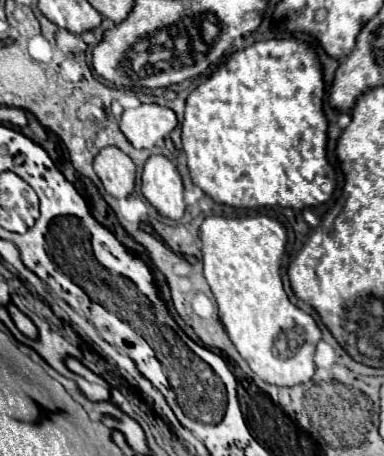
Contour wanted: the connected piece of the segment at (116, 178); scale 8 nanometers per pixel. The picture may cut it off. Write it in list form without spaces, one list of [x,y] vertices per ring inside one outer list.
[[[103,148],[93,166],[105,190],[113,198],[127,198],[135,190],[135,162],[119,148]]]

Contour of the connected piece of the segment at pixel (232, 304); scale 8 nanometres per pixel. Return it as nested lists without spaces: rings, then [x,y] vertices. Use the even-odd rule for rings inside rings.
[[[269,216],[253,218],[205,218],[200,227],[203,273],[219,306],[219,318],[247,360],[249,368],[269,384],[297,386],[315,374],[315,346],[321,330],[311,314],[289,302],[281,282],[282,257],[287,234],[285,226]]]

